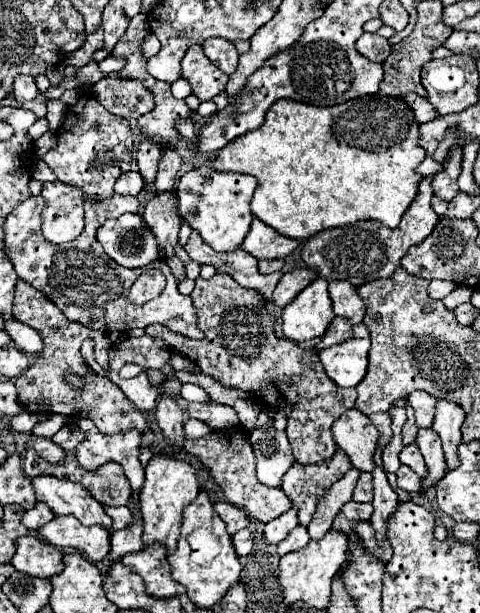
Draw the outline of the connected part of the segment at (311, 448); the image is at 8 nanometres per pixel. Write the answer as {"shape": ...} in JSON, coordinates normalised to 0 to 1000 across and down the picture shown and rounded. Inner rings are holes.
{"shape":[[[448,447],[435,457],[410,454],[398,486],[415,512],[415,535],[427,542],[423,555],[394,555],[331,529],[306,532],[302,545],[335,551],[356,571],[390,581],[419,600],[423,610],[444,613],[465,630],[510,636],[535,646],[544,659],[569,662],[573,669],[598,669],[602,688],[594,705],[623,757],[660,757],[690,747],[702,734],[702,724],[690,711],[690,692],[715,672],[740,666],[744,636],[690,626],[660,574],[627,571],[615,558],[577,551],[569,542],[573,519],[556,509],[535,473],[498,467],[473,447]],[[590,626],[594,649],[585,646]]]}

